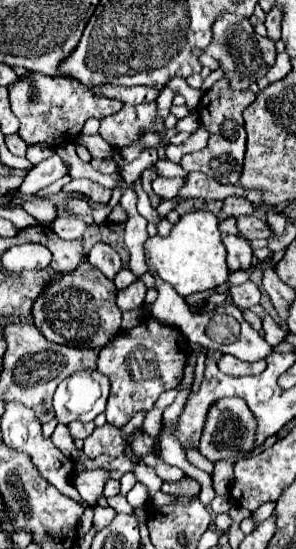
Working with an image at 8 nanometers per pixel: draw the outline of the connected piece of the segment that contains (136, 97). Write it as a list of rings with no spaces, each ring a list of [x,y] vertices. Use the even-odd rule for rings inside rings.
[[[100,84],[100,86],[92,86],[90,92],[94,92],[96,96],[108,96],[108,98],[116,98],[124,104],[140,104],[140,102],[150,102],[156,100],[160,90],[156,88],[146,88],[146,86],[134,86],[134,88],[124,88],[124,86],[110,86],[110,84]]]

